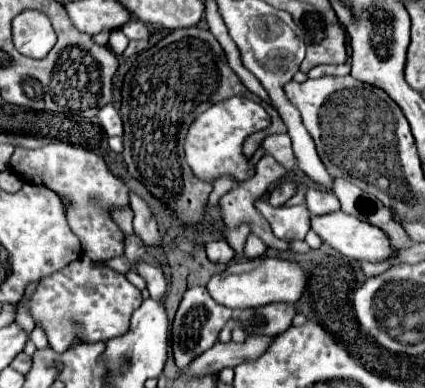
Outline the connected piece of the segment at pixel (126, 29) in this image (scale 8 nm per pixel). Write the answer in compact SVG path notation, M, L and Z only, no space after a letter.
M130 20L122 26L122 32L128 36L128 40L148 40L148 26L140 20Z

